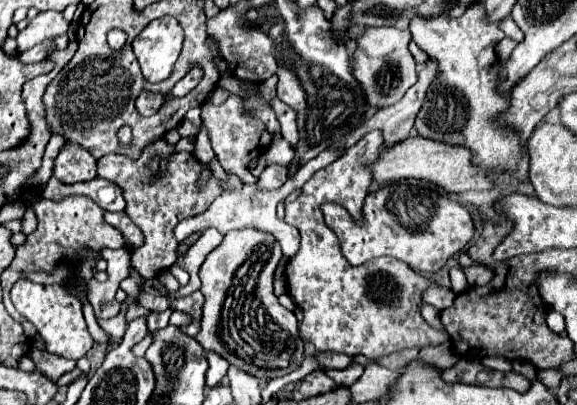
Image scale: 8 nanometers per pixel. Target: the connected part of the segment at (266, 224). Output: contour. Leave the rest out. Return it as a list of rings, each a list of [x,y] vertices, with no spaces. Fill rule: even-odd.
[[[244,184],[242,190],[226,190],[222,192],[206,212],[202,212],[200,216],[194,216],[190,220],[180,222],[174,228],[174,238],[178,242],[182,242],[186,236],[194,234],[194,232],[202,232],[206,228],[216,228],[222,234],[228,234],[230,230],[238,230],[242,226],[254,226],[256,230],[266,230],[268,234],[274,234],[282,246],[282,252],[286,254],[286,258],[290,258],[292,254],[296,254],[298,244],[300,244],[300,232],[294,226],[288,226],[286,222],[282,222],[276,216],[276,206],[280,200],[284,200],[288,194],[276,194],[276,192],[260,192],[256,190],[256,184]]]

